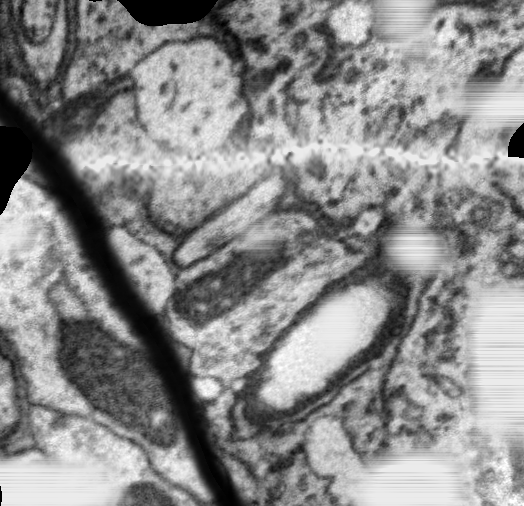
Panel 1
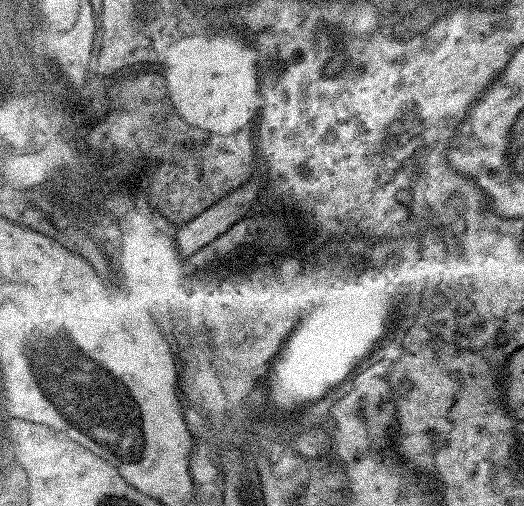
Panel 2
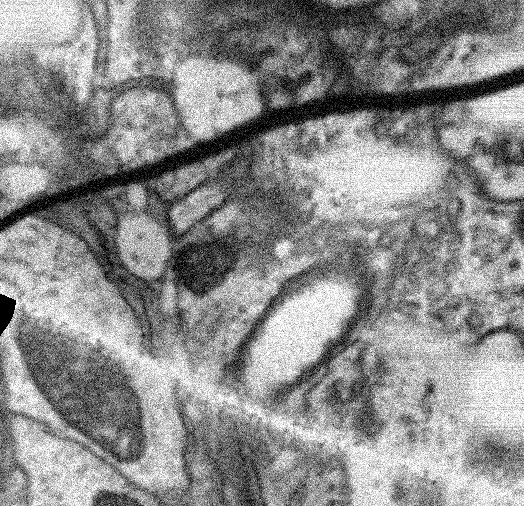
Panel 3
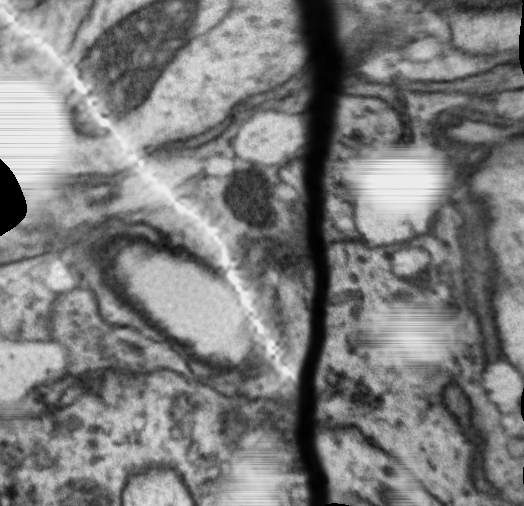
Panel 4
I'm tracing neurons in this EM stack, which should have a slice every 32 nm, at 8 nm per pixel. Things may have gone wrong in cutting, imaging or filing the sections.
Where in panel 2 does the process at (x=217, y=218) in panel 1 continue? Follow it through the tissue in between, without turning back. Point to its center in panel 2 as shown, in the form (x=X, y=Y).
(x=199, y=234)

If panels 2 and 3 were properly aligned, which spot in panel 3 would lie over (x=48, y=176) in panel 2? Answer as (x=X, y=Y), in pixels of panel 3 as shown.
(x=52, y=185)

